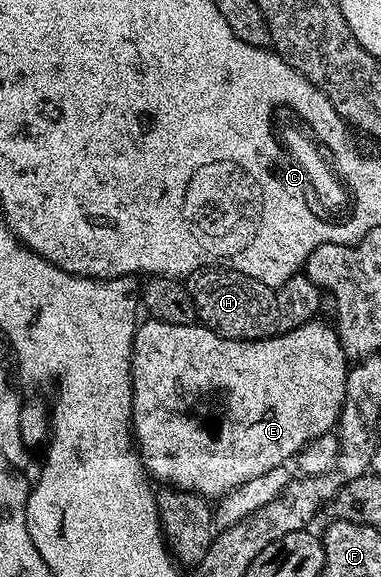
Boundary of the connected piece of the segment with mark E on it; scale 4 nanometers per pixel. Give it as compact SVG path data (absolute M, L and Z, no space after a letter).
M145 319L137 326L137 333L133 336L133 440L141 462L152 480L164 483L166 486L183 491L198 493L206 499L220 499L258 475L271 471L271 467L279 467L292 462L297 452L311 439L330 432L337 424L337 416L341 414L341 404L345 394L345 384L349 374L349 365L341 338L332 324L321 319L314 319L303 323L294 329L278 331L271 337L264 337L258 341L236 341L220 337L215 331L206 329L200 323L191 325L176 325L166 321Z

